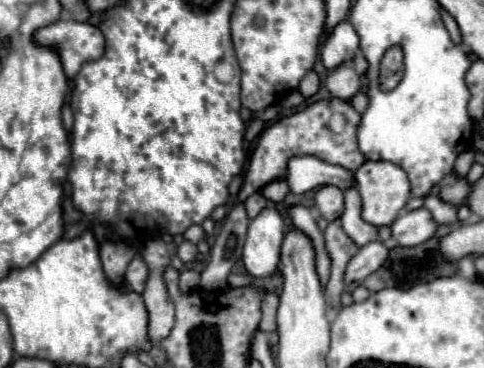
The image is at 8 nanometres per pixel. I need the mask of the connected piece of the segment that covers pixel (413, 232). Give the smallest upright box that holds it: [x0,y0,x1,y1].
[392,207,438,247]

